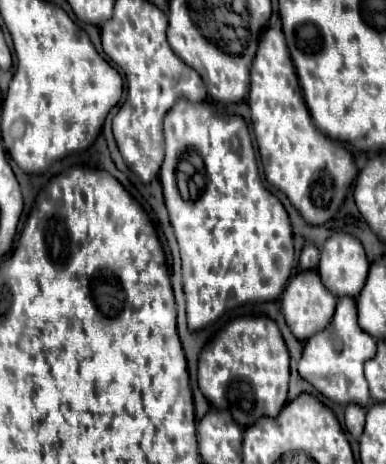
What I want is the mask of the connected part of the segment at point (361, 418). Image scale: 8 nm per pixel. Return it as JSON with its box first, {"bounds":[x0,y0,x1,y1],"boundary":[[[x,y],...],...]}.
{"bounds":[345,405,365,437],"boundary":[[[347,405],[345,409],[345,427],[353,437],[361,437],[365,427],[365,409],[359,405]]]}

